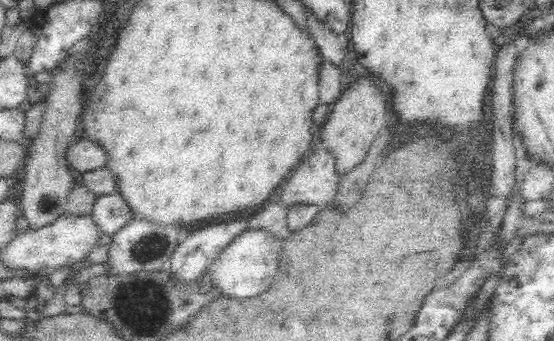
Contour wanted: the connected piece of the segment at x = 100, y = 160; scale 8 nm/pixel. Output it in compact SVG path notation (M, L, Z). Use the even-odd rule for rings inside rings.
M79 136L72 147L69 147L71 168L76 174L108 168L111 156L101 142L89 137Z

